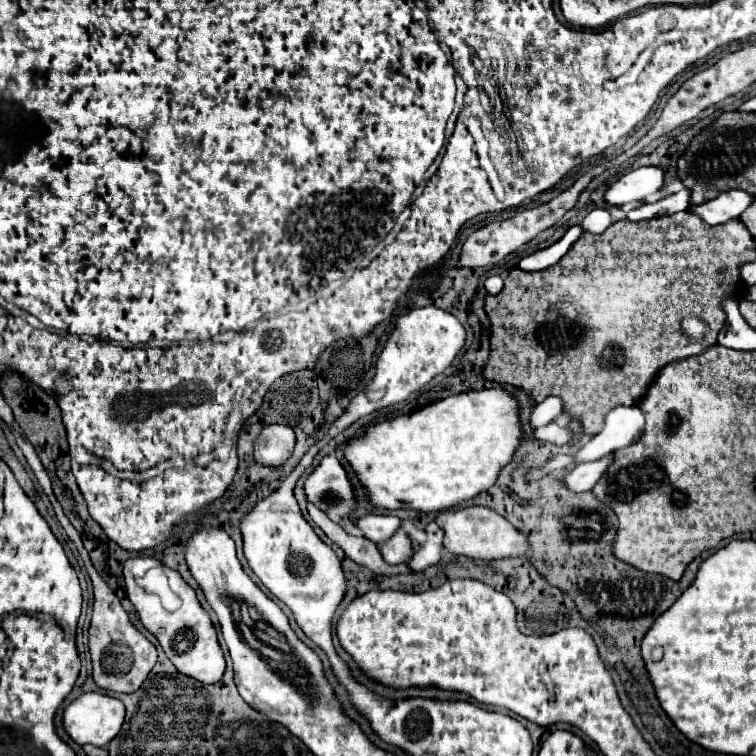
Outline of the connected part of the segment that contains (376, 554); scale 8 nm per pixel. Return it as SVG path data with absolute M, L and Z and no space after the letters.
M308 503L308 513L312 517L312 521L338 545L344 549L344 553L356 561L358 565L370 569L372 573L380 575L380 577L390 577L390 575L406 575L406 573L412 573L408 565L388 565L382 555L380 555L380 549L376 543L372 543L370 539L366 537L354 537L350 533L346 533L340 525L332 523L320 509L312 507Z

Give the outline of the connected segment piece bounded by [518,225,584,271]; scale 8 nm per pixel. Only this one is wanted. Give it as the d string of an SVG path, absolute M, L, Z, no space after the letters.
M580 225L570 227L560 241L556 241L554 245L550 245L550 247L546 247L546 249L540 249L540 251L528 255L528 257L524 257L524 259L518 263L518 267L520 267L520 269L526 269L526 271L538 271L538 269L542 271L544 267L554 265L582 235L584 235L584 229L582 229Z

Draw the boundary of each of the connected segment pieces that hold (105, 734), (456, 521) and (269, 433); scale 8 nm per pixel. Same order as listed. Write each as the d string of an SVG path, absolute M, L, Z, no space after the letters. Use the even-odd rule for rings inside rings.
M84 693L64 709L64 729L72 741L106 747L124 723L124 703L104 693Z
M466 507L460 511L442 511L436 515L436 523L444 529L444 547L454 555L466 555L472 559L506 559L524 557L530 551L528 535L508 523L502 515L488 507Z
M268 425L262 429L256 445L254 459L268 467L280 467L292 455L296 445L296 433L286 425Z

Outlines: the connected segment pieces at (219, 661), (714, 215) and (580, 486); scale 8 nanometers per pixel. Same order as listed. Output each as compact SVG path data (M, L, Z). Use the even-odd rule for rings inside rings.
M134 557L124 563L124 579L126 595L136 607L142 625L152 635L156 635L166 657L176 665L176 669L204 685L220 681L226 669L226 661L216 637L216 629L208 611L202 609L196 591L182 579L182 575L168 569L154 557Z
M740 189L724 191L724 195L708 203L696 205L694 213L700 215L700 219L706 221L708 225L720 225L730 219L738 219L752 201L754 201L754 195L748 195L746 191L740 191Z
M612 453L590 463L580 463L564 477L564 485L572 491L592 491L592 487L602 479L604 471L610 465L612 465Z

